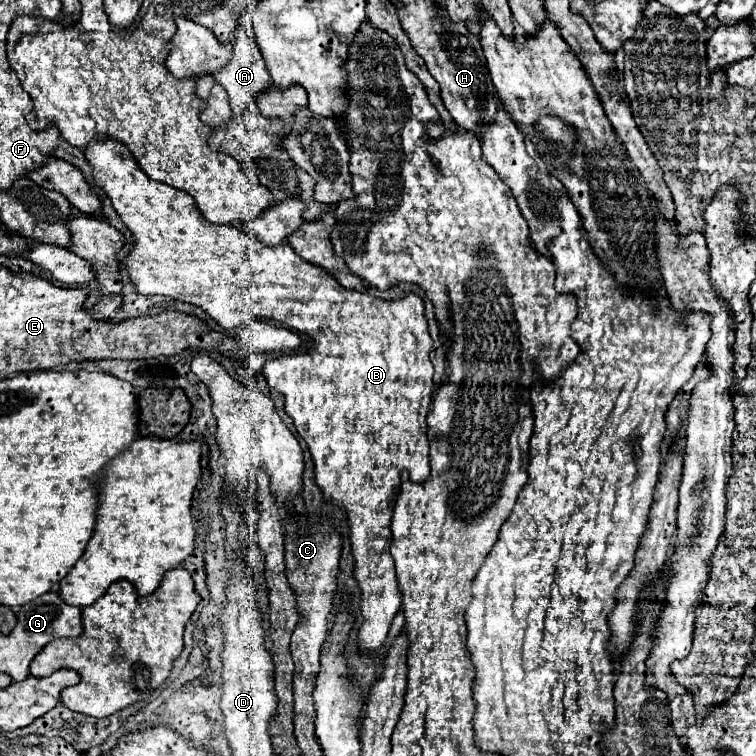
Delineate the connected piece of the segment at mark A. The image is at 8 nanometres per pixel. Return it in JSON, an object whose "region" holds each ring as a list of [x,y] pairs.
{"region":[[[243,32],[233,40],[233,56],[215,74],[215,80],[227,90],[235,116],[245,114],[249,104],[257,102],[255,96],[271,86],[271,78],[267,76],[263,56],[253,36]]]}

